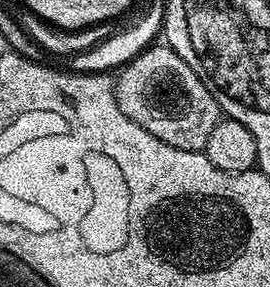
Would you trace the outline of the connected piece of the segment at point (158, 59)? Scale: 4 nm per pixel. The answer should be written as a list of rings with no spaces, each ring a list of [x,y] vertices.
[[[165,44],[151,45],[117,71],[114,99],[128,120],[140,124],[144,132],[177,150],[205,151],[212,128],[220,120],[212,92],[204,88],[200,76],[176,56],[174,49]]]

